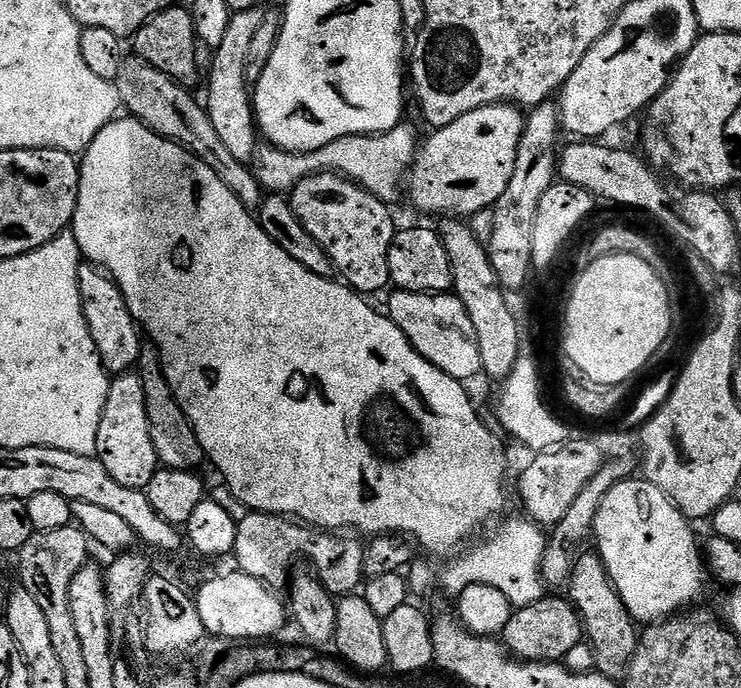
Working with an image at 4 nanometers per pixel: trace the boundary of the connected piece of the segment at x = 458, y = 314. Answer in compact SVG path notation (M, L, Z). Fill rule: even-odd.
M393 291L388 300L386 315L392 319L394 326L406 334L406 338L438 370L450 374L450 378L469 382L481 375L482 354L478 354L478 334L466 314L466 306L455 294L437 294L435 292L401 292Z

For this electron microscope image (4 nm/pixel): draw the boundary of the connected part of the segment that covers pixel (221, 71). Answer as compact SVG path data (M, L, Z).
M259 7L245 12L237 12L232 17L230 26L226 26L226 35L211 53L212 69L208 72L208 100L206 107L210 123L218 134L218 139L230 150L230 155L248 162L258 151L258 125L254 111L254 96L250 91L250 82L246 78L246 54L255 32L262 26L265 13Z

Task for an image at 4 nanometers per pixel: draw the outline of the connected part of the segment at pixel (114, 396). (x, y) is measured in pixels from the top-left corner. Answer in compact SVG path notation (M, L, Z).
M135 371L115 377L109 383L106 406L102 406L102 422L98 422L96 460L106 466L106 474L121 486L147 489L150 478L161 467L154 441L150 439L150 418L146 418L146 394Z

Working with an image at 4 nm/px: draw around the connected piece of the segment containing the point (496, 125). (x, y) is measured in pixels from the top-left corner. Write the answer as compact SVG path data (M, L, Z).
M487 104L470 114L462 114L445 128L437 128L428 141L423 141L406 177L406 192L412 195L412 204L424 212L433 212L436 218L471 218L477 212L492 208L502 198L514 174L518 146L524 129L525 113L510 104Z

